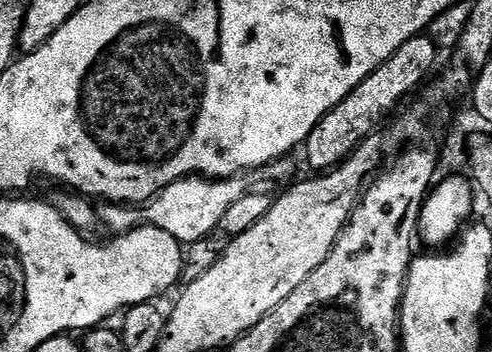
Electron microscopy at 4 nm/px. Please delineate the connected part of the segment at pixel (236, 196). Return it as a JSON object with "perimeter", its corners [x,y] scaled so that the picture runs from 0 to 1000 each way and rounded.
{"perimeter":[[[390,500],[386,506],[362,506],[352,523],[343,523],[325,545],[317,563],[309,563],[297,577],[295,591],[244,591],[234,580],[209,580],[199,588],[201,628],[211,645],[228,642],[234,659],[256,659],[272,653],[276,642],[317,642],[335,659],[343,659],[343,670],[352,670],[366,693],[398,688],[411,676],[419,676],[423,665],[435,665],[447,651],[457,602],[465,602],[465,591],[474,591],[474,580],[482,580],[482,568],[490,568],[490,557],[504,548],[506,528],[494,520],[492,503],[474,506],[417,506],[411,500]]]}

